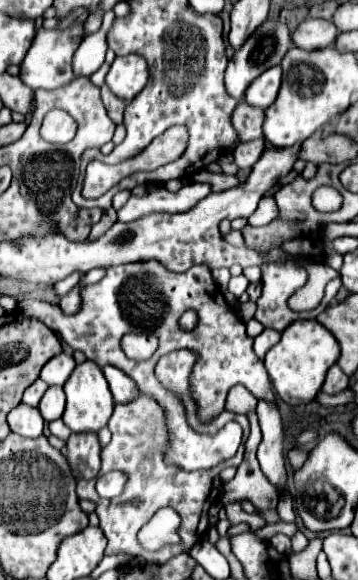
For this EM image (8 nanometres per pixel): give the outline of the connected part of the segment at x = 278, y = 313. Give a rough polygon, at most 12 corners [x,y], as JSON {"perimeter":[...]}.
{"perimeter":[[294,263],[262,265],[256,319],[284,331],[296,319],[314,319],[342,286],[328,282],[312,311],[288,307],[308,273]]}

